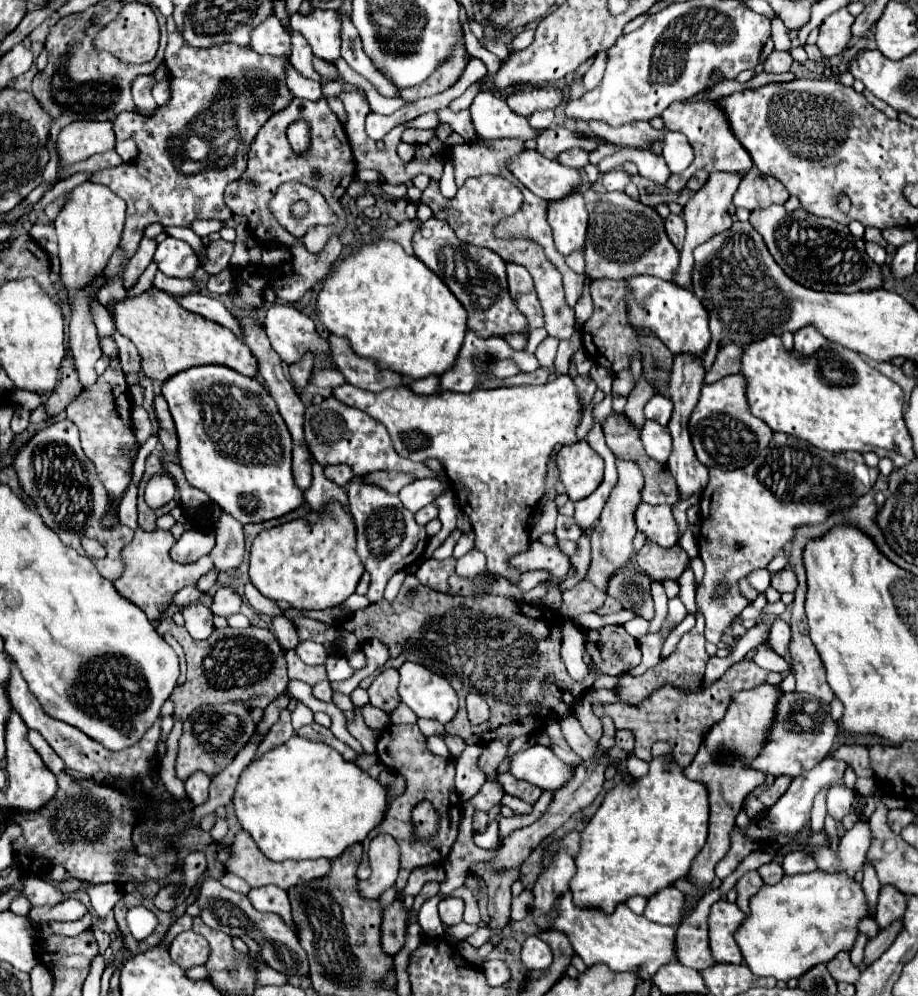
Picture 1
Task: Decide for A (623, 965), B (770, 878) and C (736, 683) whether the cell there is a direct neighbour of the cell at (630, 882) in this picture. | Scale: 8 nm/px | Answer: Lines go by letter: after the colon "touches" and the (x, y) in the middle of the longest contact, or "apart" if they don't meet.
A: touches (591, 909)
B: apart
C: touches (676, 762)

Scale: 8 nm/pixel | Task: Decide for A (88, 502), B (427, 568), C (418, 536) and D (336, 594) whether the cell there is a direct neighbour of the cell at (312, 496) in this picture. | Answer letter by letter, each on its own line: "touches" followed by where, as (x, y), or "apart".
A: apart
B: apart
C: touches (347, 499)
D: touches (323, 510)

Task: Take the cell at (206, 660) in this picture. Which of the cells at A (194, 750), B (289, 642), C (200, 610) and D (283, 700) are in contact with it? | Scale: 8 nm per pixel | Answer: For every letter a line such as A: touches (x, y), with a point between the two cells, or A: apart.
A: touches (217, 703)
B: touches (276, 639)
C: touches (195, 638)
D: touches (275, 696)

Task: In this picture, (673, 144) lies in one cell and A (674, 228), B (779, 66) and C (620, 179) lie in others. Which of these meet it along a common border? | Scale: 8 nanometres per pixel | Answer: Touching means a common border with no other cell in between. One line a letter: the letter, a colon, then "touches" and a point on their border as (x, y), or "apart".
A: apart
B: apart
C: apart

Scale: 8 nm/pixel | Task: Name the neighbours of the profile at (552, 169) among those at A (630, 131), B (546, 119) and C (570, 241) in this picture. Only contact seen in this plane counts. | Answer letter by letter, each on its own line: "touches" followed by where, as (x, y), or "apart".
A: apart
B: apart
C: touches (564, 198)

